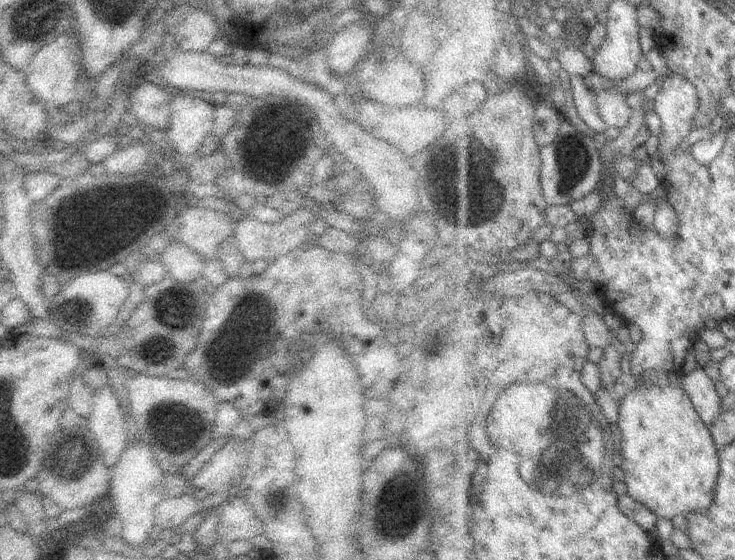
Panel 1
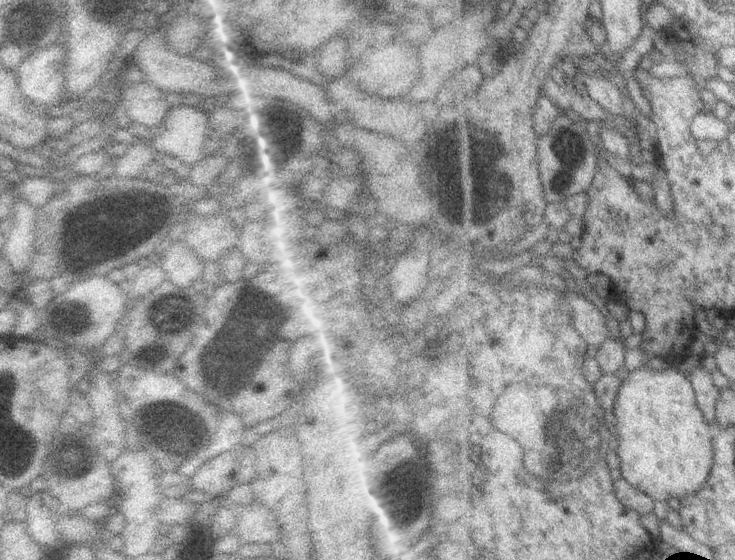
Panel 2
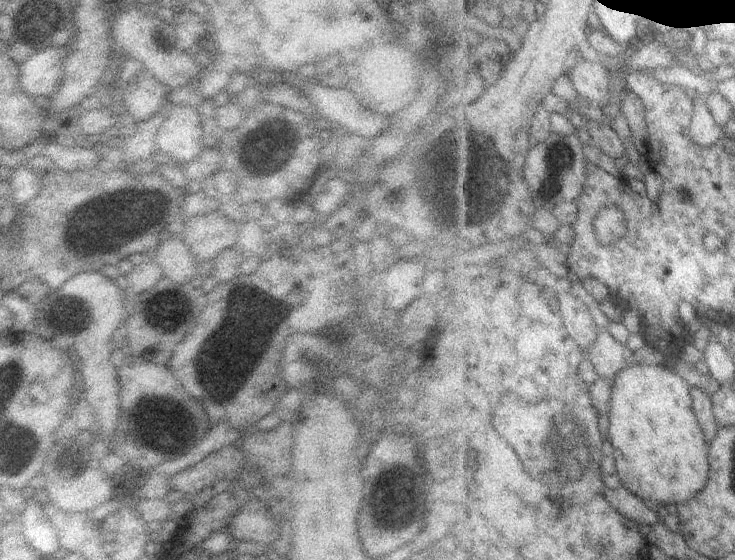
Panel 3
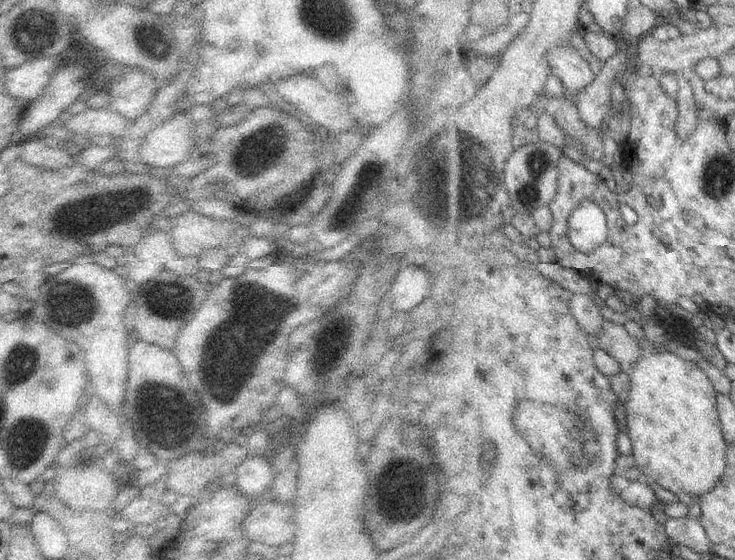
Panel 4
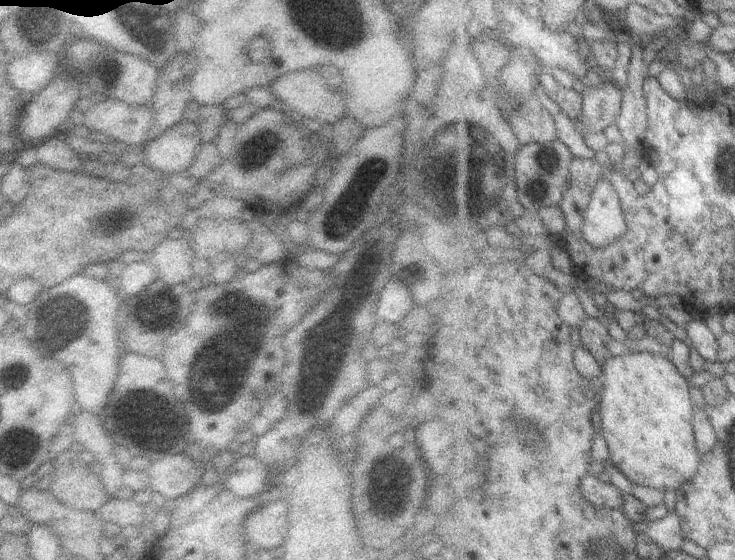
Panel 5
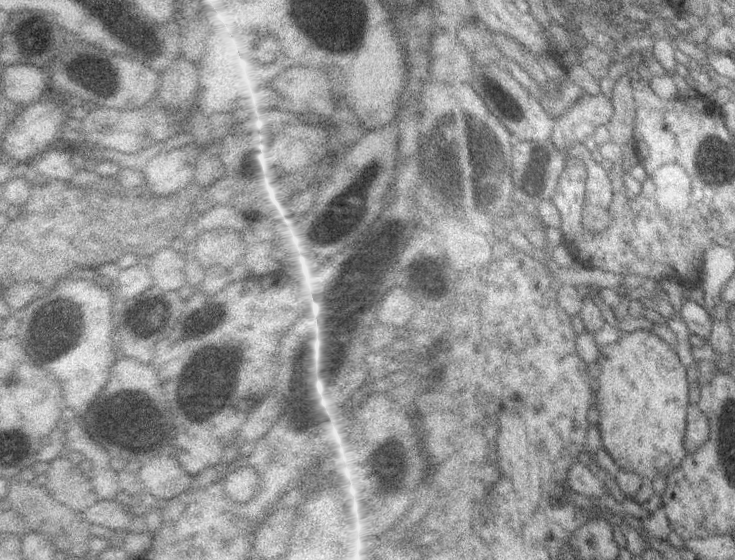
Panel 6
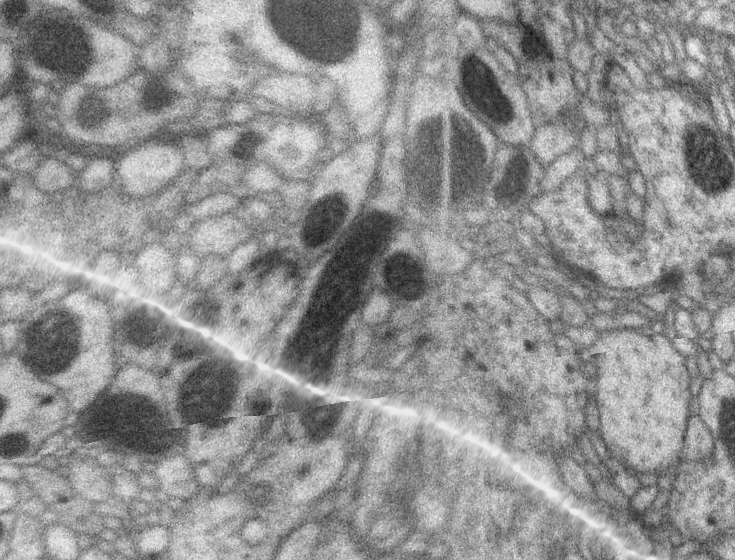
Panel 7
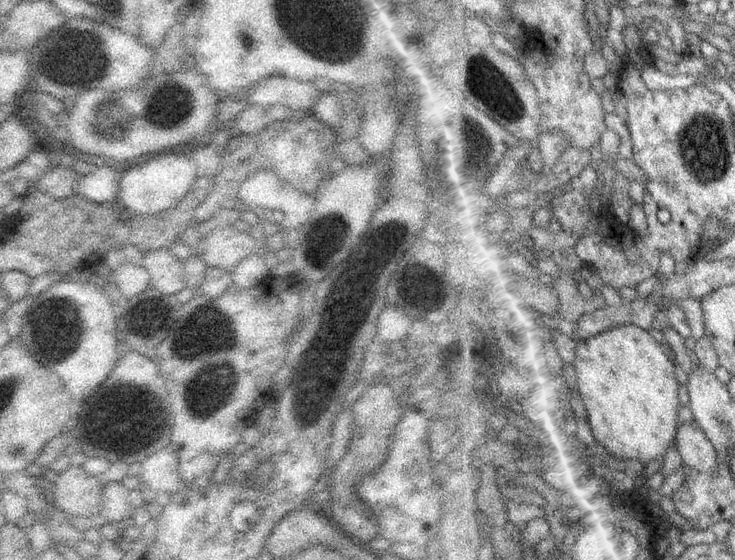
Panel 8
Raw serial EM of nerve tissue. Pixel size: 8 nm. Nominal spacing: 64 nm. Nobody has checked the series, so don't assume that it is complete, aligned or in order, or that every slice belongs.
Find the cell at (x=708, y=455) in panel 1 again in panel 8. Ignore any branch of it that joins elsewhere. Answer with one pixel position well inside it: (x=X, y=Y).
(x=630, y=388)

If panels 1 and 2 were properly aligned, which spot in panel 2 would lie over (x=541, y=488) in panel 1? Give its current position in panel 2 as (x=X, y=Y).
(x=542, y=478)

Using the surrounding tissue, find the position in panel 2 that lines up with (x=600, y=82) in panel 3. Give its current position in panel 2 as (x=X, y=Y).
(x=601, y=75)

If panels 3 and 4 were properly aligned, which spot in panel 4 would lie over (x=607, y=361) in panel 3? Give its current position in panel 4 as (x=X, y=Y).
(x=626, y=357)

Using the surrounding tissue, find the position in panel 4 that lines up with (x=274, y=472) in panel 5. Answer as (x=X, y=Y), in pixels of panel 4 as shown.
(x=281, y=470)

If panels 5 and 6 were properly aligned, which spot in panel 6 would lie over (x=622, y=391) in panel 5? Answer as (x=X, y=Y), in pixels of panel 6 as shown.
(x=623, y=379)

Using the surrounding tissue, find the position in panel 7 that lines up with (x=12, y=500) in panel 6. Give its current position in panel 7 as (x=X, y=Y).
(x=33, y=488)

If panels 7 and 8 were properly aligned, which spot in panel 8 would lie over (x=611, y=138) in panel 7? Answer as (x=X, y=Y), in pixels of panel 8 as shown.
(x=621, y=134)

